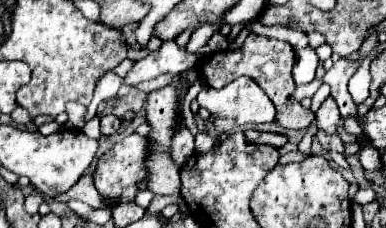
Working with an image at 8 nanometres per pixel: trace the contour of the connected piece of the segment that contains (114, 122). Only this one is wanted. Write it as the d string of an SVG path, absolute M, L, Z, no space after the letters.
M109 112L101 116L101 134L111 136L111 134L115 134L119 130L119 126L121 126L121 120L117 116L113 116Z

